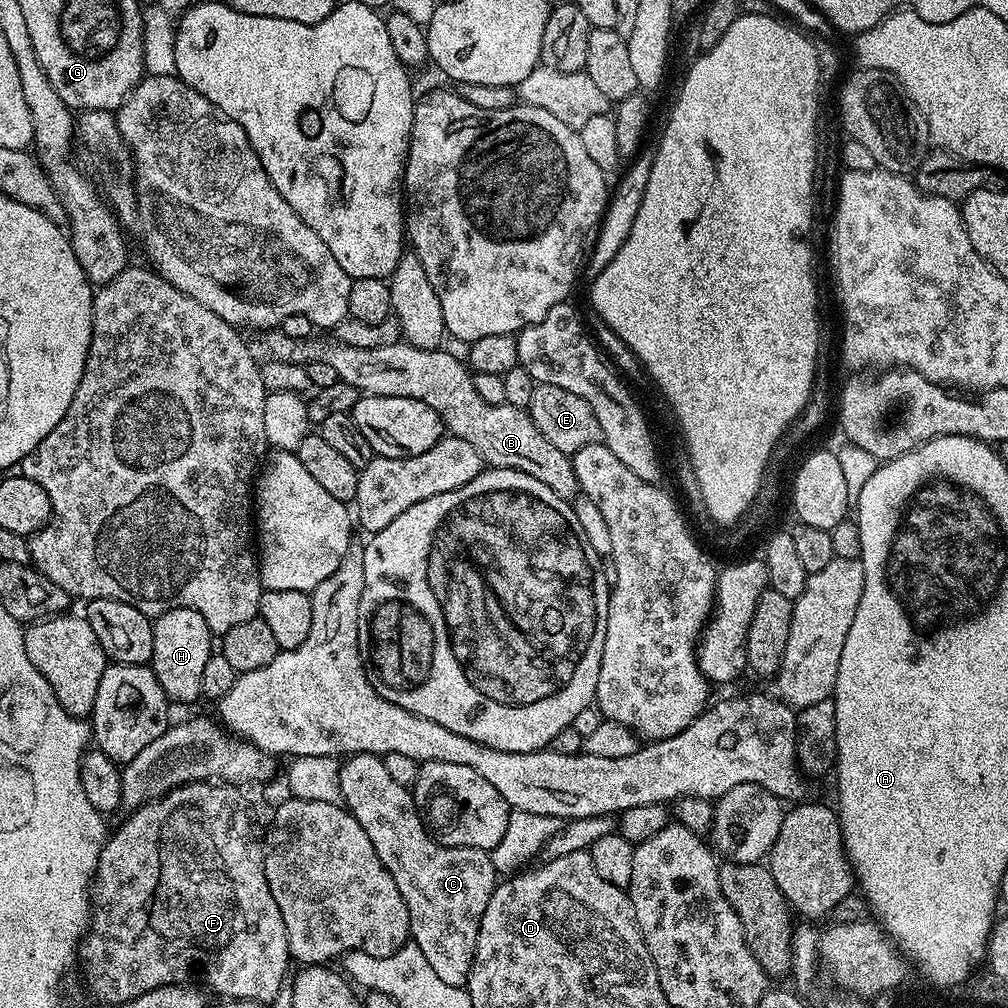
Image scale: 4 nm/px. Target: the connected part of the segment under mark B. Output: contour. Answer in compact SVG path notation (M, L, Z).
M276 330L271 333L272 352L271 359L283 364L309 364L310 362L326 362L334 369L340 379L340 384L349 384L357 388L357 393L369 396L397 396L398 398L414 398L418 402L426 402L430 410L438 414L438 418L444 423L445 429L451 435L462 438L462 442L470 442L474 450L484 460L485 465L493 468L509 468L530 474L530 478L538 478L538 482L550 486L558 498L569 502L575 501L578 496L578 485L574 466L569 453L558 450L538 426L529 418L527 411L523 408L515 408L509 404L491 404L474 390L473 373L466 367L465 361L460 360L452 352L444 352L443 347L422 350L403 342L391 344L390 346L377 346L374 350L362 350L360 346L346 346L335 338L329 340L316 340L315 335L306 338L290 338L285 332Z

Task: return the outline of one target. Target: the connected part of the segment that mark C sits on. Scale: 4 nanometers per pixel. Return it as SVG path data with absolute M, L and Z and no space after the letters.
M357 752L341 763L340 799L343 807L352 813L358 826L366 830L370 842L374 842L374 850L378 858L382 858L382 866L390 870L394 886L398 886L398 894L402 894L402 902L406 902L406 910L410 914L411 943L422 950L426 962L430 962L442 982L447 982L449 986L465 987L478 946L482 914L486 914L486 906L490 906L490 898L498 883L498 873L489 853L483 848L438 843L424 827L424 820L416 809L416 800L410 789L401 786L387 772L383 759L370 752Z

